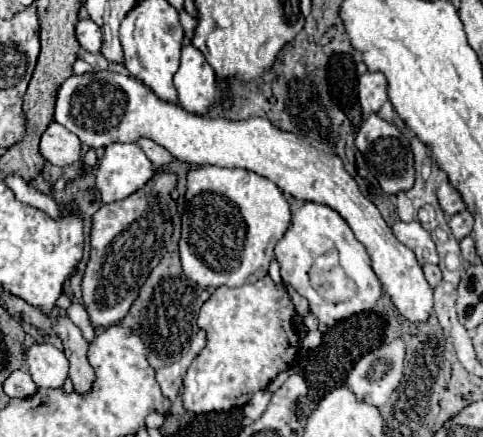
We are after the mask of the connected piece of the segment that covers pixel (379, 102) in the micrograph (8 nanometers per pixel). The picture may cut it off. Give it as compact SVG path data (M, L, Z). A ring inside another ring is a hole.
M365 72L359 78L359 102L363 114L377 112L387 102L387 78L381 72Z

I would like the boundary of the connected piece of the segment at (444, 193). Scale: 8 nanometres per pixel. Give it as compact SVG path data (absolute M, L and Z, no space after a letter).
M443 180L443 182L439 184L437 198L439 198L439 204L441 204L441 208L443 208L443 212L445 212L447 216L453 216L453 214L463 212L463 210L467 208L465 202L463 202L463 198L461 198L461 194L457 192L457 188L451 186L449 180Z

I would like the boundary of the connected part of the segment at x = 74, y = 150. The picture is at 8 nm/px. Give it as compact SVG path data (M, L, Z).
M51 122L41 136L41 154L55 166L69 166L81 158L81 142L67 128Z

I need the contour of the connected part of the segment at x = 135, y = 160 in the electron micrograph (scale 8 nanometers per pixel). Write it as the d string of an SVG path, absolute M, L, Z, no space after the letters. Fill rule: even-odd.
M115 142L107 146L97 166L97 188L101 200L117 202L141 190L155 176L155 166L139 148L139 144Z

